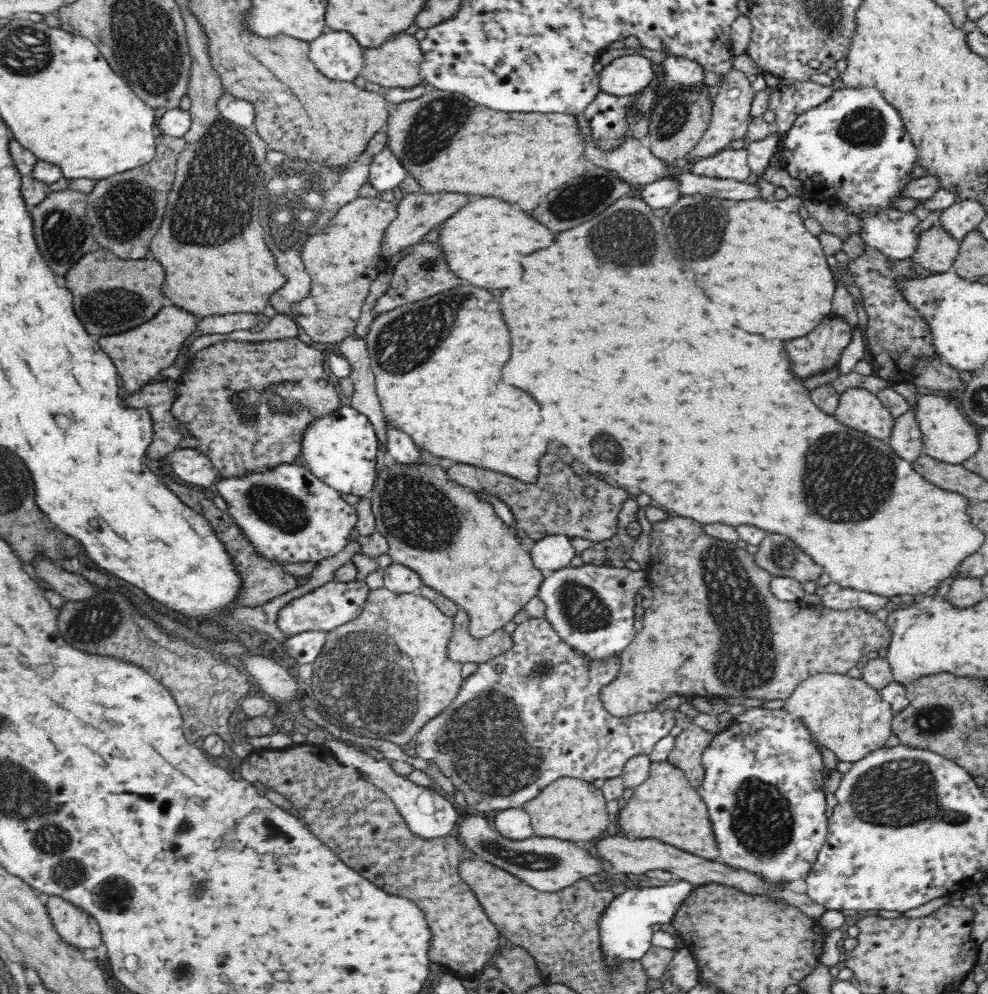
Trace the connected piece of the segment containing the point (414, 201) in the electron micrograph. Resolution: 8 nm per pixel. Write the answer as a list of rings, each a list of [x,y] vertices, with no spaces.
[[[448,192],[434,193],[406,193],[402,200],[397,204],[396,218],[386,227],[382,237],[381,255],[383,256],[385,263],[389,263],[393,256],[400,254],[402,250],[406,250],[408,246],[414,246],[420,243],[424,236],[436,226],[441,224],[452,216],[454,212],[464,206],[468,202],[466,196],[462,194],[448,194]]]

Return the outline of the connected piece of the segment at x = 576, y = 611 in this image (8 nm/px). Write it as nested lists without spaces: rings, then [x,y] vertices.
[[[585,564],[546,573],[536,597],[545,605],[544,617],[550,621],[562,641],[590,657],[590,665],[600,659],[619,656],[634,640],[634,596],[638,588],[648,586],[644,570],[632,572],[625,567],[612,568]]]

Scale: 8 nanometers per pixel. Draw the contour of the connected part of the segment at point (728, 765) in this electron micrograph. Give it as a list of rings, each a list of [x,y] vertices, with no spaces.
[[[763,706],[751,707],[741,715],[734,717],[733,723],[723,731],[715,734],[710,744],[702,753],[702,764],[705,775],[702,784],[698,786],[699,794],[706,803],[709,819],[714,828],[715,841],[719,848],[719,858],[722,862],[736,868],[754,871],[760,873],[764,881],[768,883],[786,883],[794,882],[794,880],[802,880],[806,878],[810,872],[811,866],[814,864],[818,853],[821,851],[823,842],[827,839],[827,820],[826,817],[826,793],[824,793],[824,780],[830,776],[832,772],[826,768],[820,751],[820,743],[814,739],[814,735],[807,730],[803,720],[796,715],[792,715],[786,711],[784,707],[780,709],[766,709]]]

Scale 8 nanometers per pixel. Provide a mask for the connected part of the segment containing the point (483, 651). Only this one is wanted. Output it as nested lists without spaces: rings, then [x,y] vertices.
[[[459,610],[453,616],[453,623],[453,635],[447,650],[452,661],[462,664],[476,662],[479,665],[512,647],[512,635],[502,629],[479,639],[470,635],[469,616],[464,610]]]

